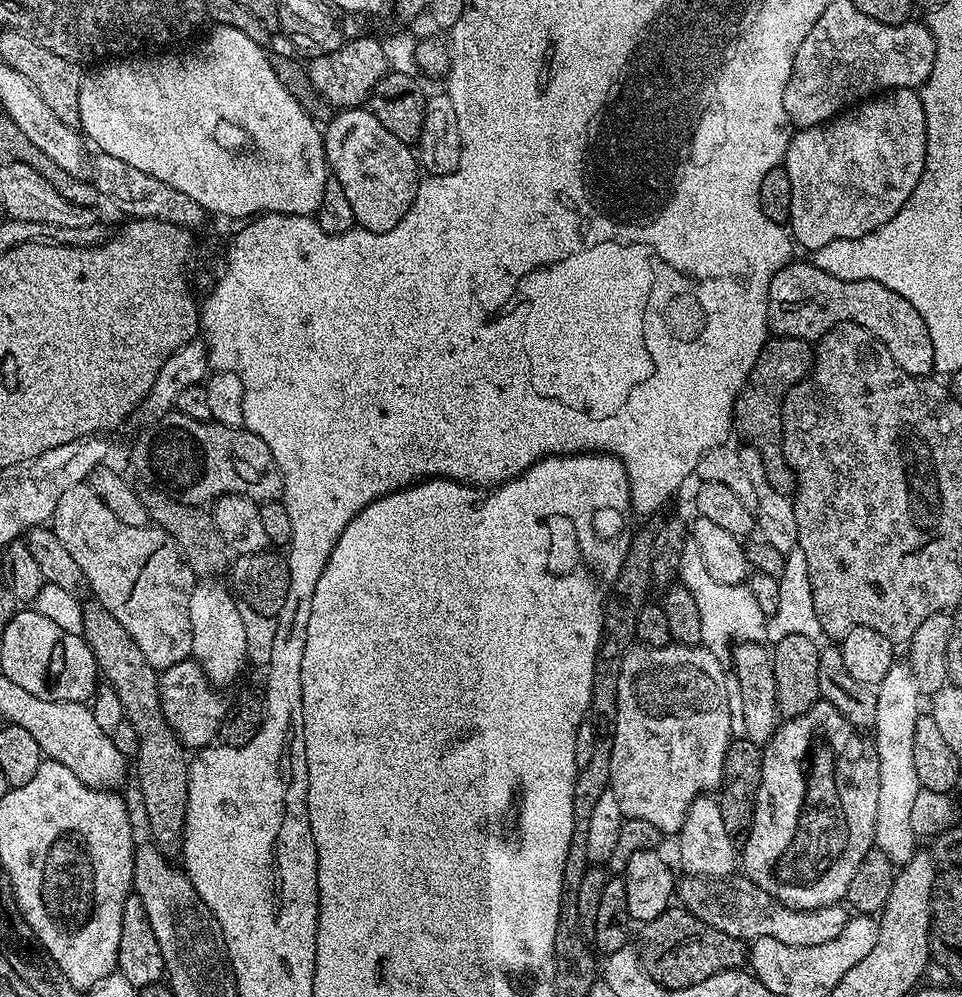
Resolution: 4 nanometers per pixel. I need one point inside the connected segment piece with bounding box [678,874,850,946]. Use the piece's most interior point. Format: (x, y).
(740, 908)

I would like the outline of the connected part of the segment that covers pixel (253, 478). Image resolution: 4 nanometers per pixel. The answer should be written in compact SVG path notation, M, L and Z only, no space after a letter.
M173 410L164 413L163 416L157 416L151 421L149 428L144 428L140 432L140 437L136 440L136 445L132 448L132 464L136 467L136 472L145 480L146 483L152 484L153 489L159 490L176 500L181 500L183 504L195 504L197 506L208 506L220 499L222 496L245 496L257 502L266 500L280 500L284 491L284 479L278 470L278 466L274 462L274 454L270 454L270 446L266 446L266 442L262 442L262 438L258 438L258 434L249 432L247 428L231 428L217 424L215 420L195 420L187 414Z

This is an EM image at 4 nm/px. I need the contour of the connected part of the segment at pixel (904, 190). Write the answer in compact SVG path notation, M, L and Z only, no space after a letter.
M894 88L877 95L875 98L865 99L855 106L835 115L831 120L815 124L809 128L801 128L791 133L788 149L784 155L782 166L790 178L790 235L797 245L800 244L807 250L815 250L826 246L826 242L834 242L842 238L862 238L862 234L870 234L878 226L890 222L898 210L914 194L914 186L918 186L918 178L922 178L922 170L926 162L926 114L920 101L920 93L915 88Z

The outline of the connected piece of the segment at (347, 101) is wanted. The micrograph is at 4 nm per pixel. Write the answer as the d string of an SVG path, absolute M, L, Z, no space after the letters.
M362 34L358 39L346 42L346 46L330 54L325 56L316 54L311 57L312 61L307 61L310 82L314 82L318 94L322 94L322 98L332 105L333 109L343 110L367 105L374 86L385 72L389 71L383 43L368 35Z

